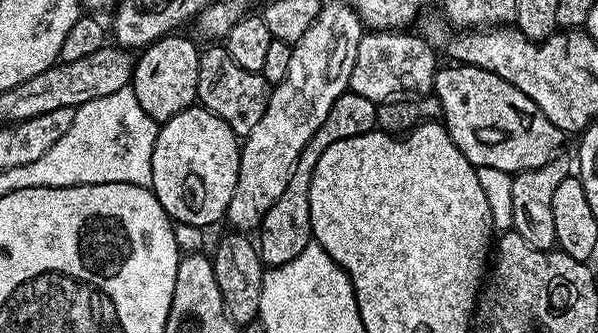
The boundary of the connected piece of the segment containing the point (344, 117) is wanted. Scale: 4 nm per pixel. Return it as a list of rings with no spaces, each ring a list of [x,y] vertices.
[[[348,90],[342,93],[331,105],[331,113],[323,117],[323,125],[307,141],[301,156],[297,158],[297,164],[293,167],[291,177],[287,181],[287,189],[279,196],[279,201],[267,209],[259,230],[256,232],[257,251],[261,254],[261,262],[266,268],[285,265],[287,261],[293,261],[303,253],[303,249],[311,242],[313,230],[311,229],[311,177],[315,173],[315,165],[319,165],[319,157],[327,153],[335,141],[365,135],[368,131],[377,127],[378,104],[373,103],[367,97],[359,97],[359,93]]]

